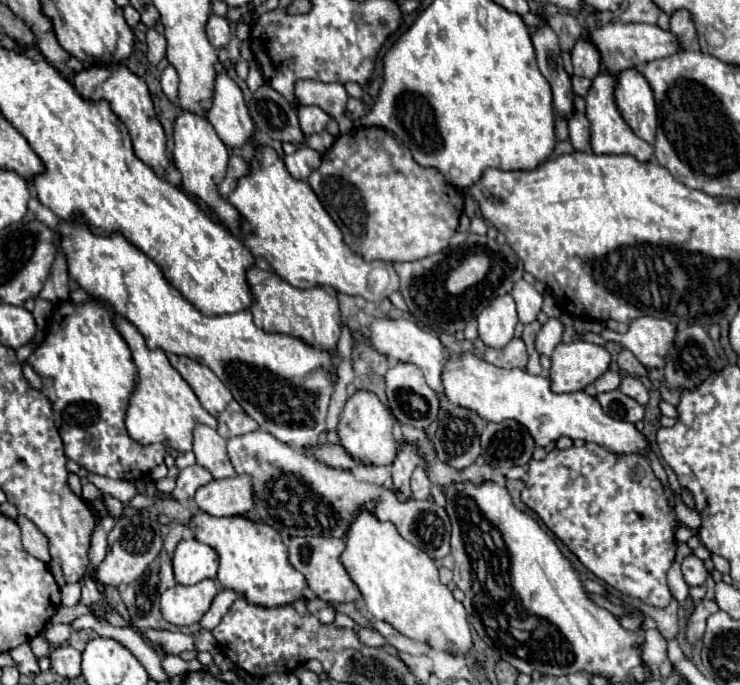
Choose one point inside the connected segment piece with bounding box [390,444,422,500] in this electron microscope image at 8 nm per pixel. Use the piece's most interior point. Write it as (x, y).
(407, 459)

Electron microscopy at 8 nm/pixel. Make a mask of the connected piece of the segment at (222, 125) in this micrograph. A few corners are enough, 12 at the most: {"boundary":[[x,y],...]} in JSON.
{"boundary":[[216,78],[206,118],[226,148],[242,148],[254,134],[240,88]]}

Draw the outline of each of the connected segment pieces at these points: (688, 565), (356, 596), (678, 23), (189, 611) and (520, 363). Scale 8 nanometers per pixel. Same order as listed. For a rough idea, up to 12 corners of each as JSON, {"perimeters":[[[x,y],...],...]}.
{"perimeters":[[[696,556],[684,558],[688,586],[702,586],[708,570]],[[292,538],[290,564],[326,602],[360,602],[340,562],[346,544]],[[688,10],[670,18],[670,32],[678,38],[680,50],[690,50],[696,28]],[[214,580],[176,584],[160,610],[176,626],[192,626],[208,612]],[[522,338],[504,348],[488,348],[486,362],[500,368],[526,368]]]}

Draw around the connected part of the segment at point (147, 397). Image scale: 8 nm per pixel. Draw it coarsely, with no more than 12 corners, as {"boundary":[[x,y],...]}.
{"boundary":[[124,318],[138,386],[126,414],[140,444],[192,450],[196,424],[218,426],[162,350]]}

